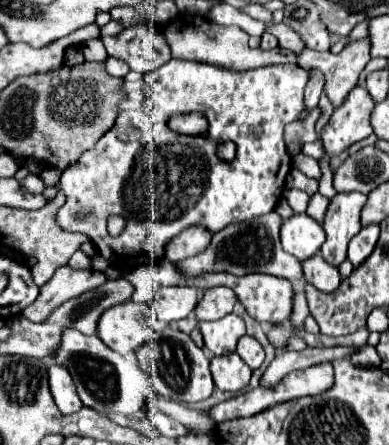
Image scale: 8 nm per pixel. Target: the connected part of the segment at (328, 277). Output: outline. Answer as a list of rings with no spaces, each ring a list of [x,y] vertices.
[[[314,254],[314,258],[308,258],[304,262],[304,278],[322,292],[334,292],[342,280],[338,268],[330,266],[322,254]]]

